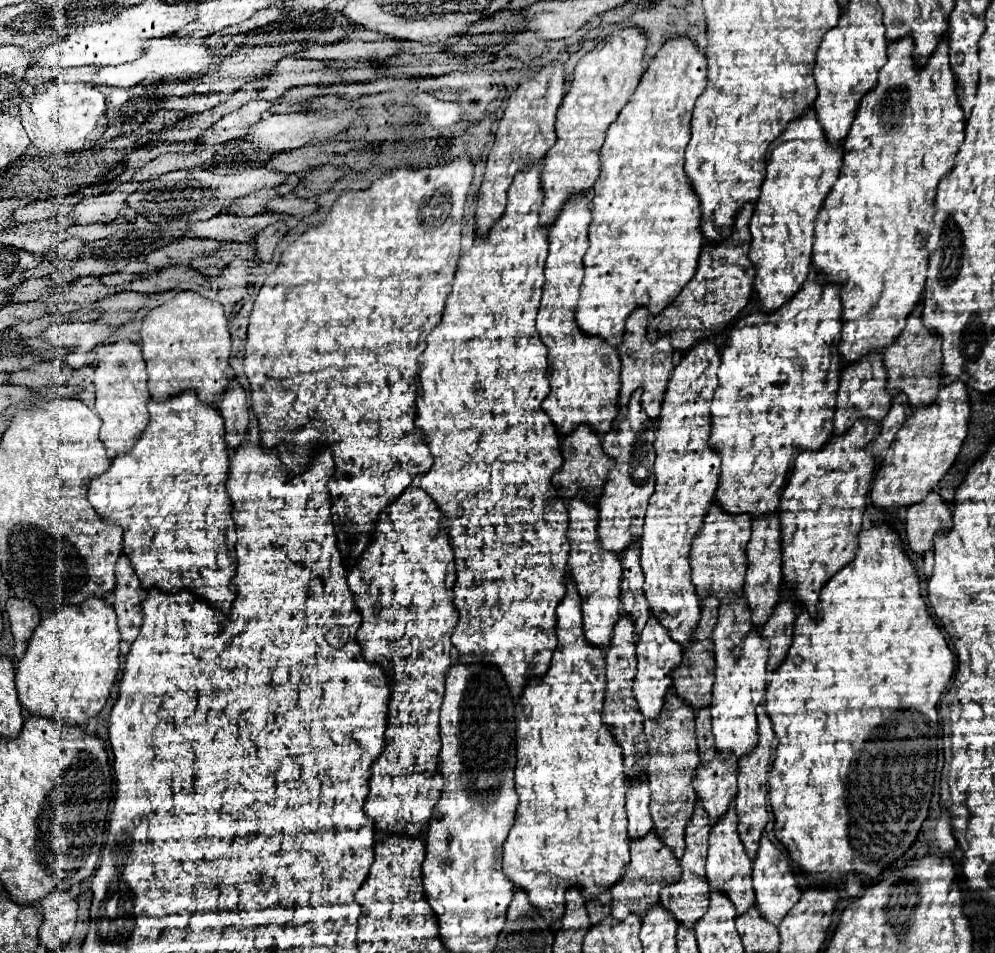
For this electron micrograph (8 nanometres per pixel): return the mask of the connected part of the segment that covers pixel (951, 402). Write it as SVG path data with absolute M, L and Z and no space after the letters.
M951 380L949 384L941 384L937 400L933 404L913 408L883 456L871 488L873 506L897 510L899 506L921 502L929 490L937 488L939 480L951 468L961 450L961 444L967 436L967 422L969 390L963 380Z

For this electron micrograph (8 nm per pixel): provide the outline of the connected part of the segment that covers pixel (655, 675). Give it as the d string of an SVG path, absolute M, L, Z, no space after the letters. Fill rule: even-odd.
M649 614L649 620L647 620L643 632L639 634L635 646L637 646L639 666L637 666L637 676L633 680L633 698L637 700L637 706L645 718L655 718L655 716L659 716L659 712L663 708L663 698L673 682L671 670L675 666L679 666L683 648L675 640L671 640L667 628L663 628L663 624L659 624L659 620L655 620L655 614Z

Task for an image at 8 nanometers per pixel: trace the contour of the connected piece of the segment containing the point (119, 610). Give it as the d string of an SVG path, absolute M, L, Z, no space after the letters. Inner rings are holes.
M125 554L117 560L115 570L115 590L113 590L113 608L119 618L119 632L125 642L133 642L139 636L141 628L141 600L145 596L145 590L141 588L139 578L135 576L135 570L131 568L131 562Z

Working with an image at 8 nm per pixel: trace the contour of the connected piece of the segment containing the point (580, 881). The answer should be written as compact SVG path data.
M571 576L565 580L565 598L557 606L557 638L559 644L553 652L553 660L549 666L549 672L545 672L539 678L529 678L527 686L523 688L523 694L519 696L515 704L515 720L517 720L517 766L515 766L515 788L519 796L519 806L515 814L515 824L503 844L503 872L507 878L517 886L523 888L525 892L541 890L541 888L551 888L551 906L557 906L557 900L561 894L571 888L571 886L581 886L587 890L593 888L609 888L613 886L621 876L623 868L629 862L629 836L627 836L627 812L625 812L625 788L627 788L627 778L623 772L623 752L619 752L619 744L615 744L615 736L611 736L611 728L603 724L603 700L607 692L607 678L605 678L605 656L599 646L593 646L587 642L583 634L583 620L581 620L581 600L579 594L575 592L575 582Z

